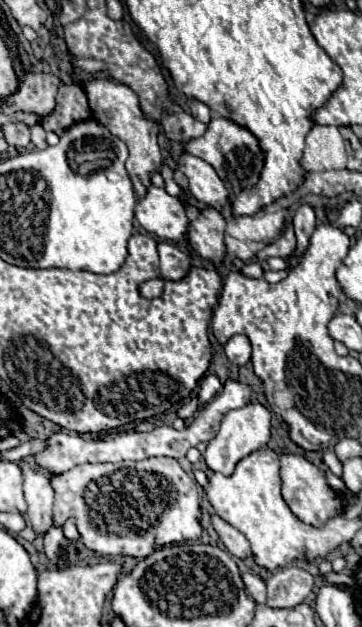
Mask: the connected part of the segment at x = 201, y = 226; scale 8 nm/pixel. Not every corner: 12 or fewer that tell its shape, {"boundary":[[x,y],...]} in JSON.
{"boundary":[[202,210],[190,222],[188,242],[220,266],[226,256],[222,214]]}

